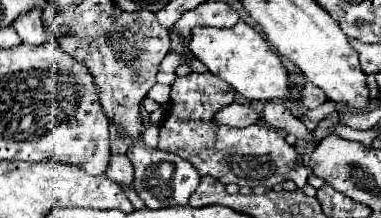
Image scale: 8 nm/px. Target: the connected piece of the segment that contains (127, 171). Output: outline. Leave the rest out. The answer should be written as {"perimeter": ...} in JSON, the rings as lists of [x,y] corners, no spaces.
{"perimeter":[[[110,155],[110,167],[106,167],[106,175],[120,185],[132,185],[134,167],[126,155]]]}

